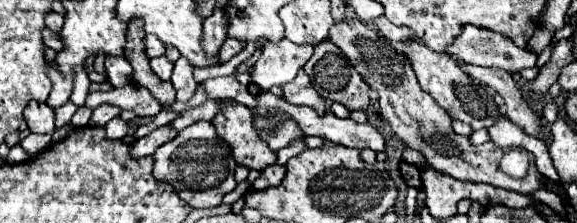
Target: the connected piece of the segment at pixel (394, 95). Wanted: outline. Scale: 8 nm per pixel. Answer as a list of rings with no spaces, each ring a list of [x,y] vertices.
[[[343,19],[331,27],[331,33],[327,35],[331,43],[335,43],[351,61],[355,71],[379,93],[381,109],[379,113],[389,121],[393,133],[411,149],[421,151],[427,159],[427,163],[445,175],[451,175],[459,181],[473,181],[473,183],[489,183],[493,187],[517,191],[531,195],[539,189],[545,189],[547,179],[535,169],[533,155],[530,157],[529,175],[523,181],[513,181],[499,169],[499,159],[503,157],[503,149],[497,147],[493,141],[487,141],[479,147],[471,145],[467,137],[461,137],[453,133],[451,117],[445,109],[441,109],[429,93],[423,93],[423,89],[417,83],[417,77],[411,69],[411,63],[407,61],[405,53],[391,47],[391,43],[373,27],[365,25],[357,19]]]

